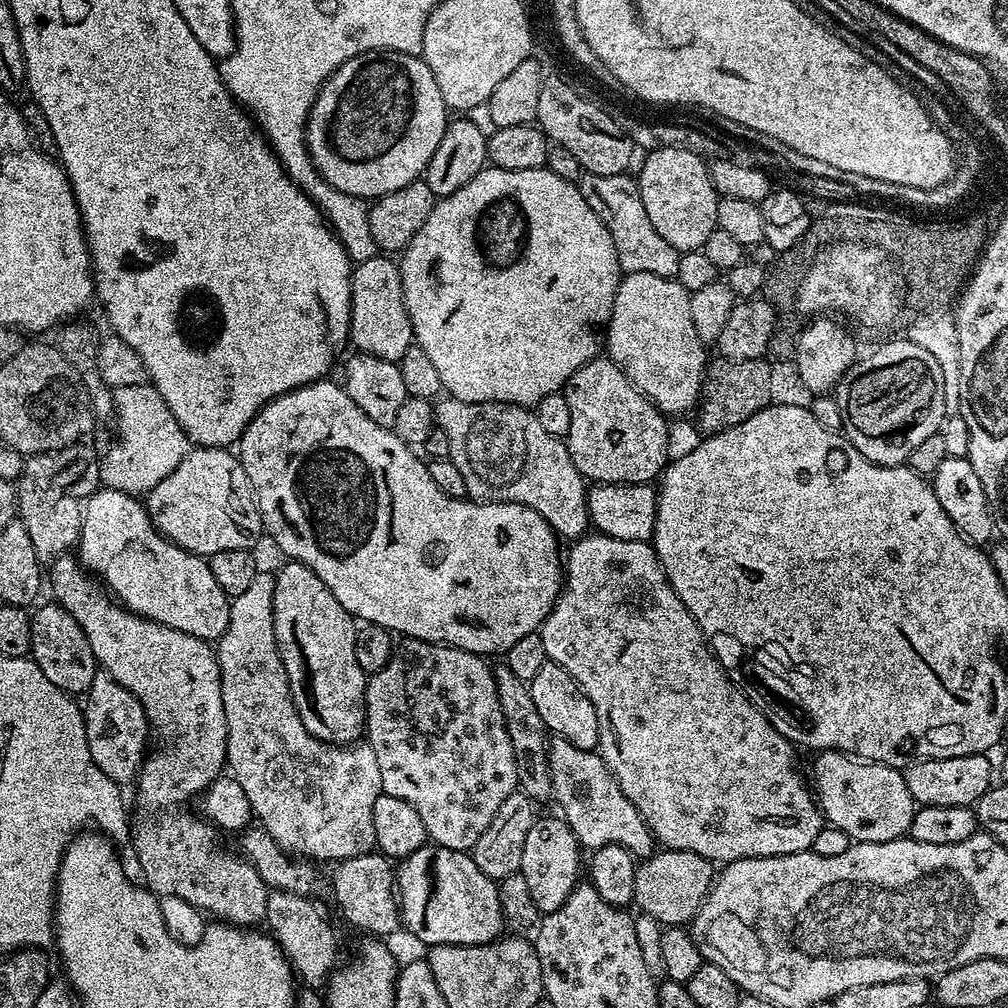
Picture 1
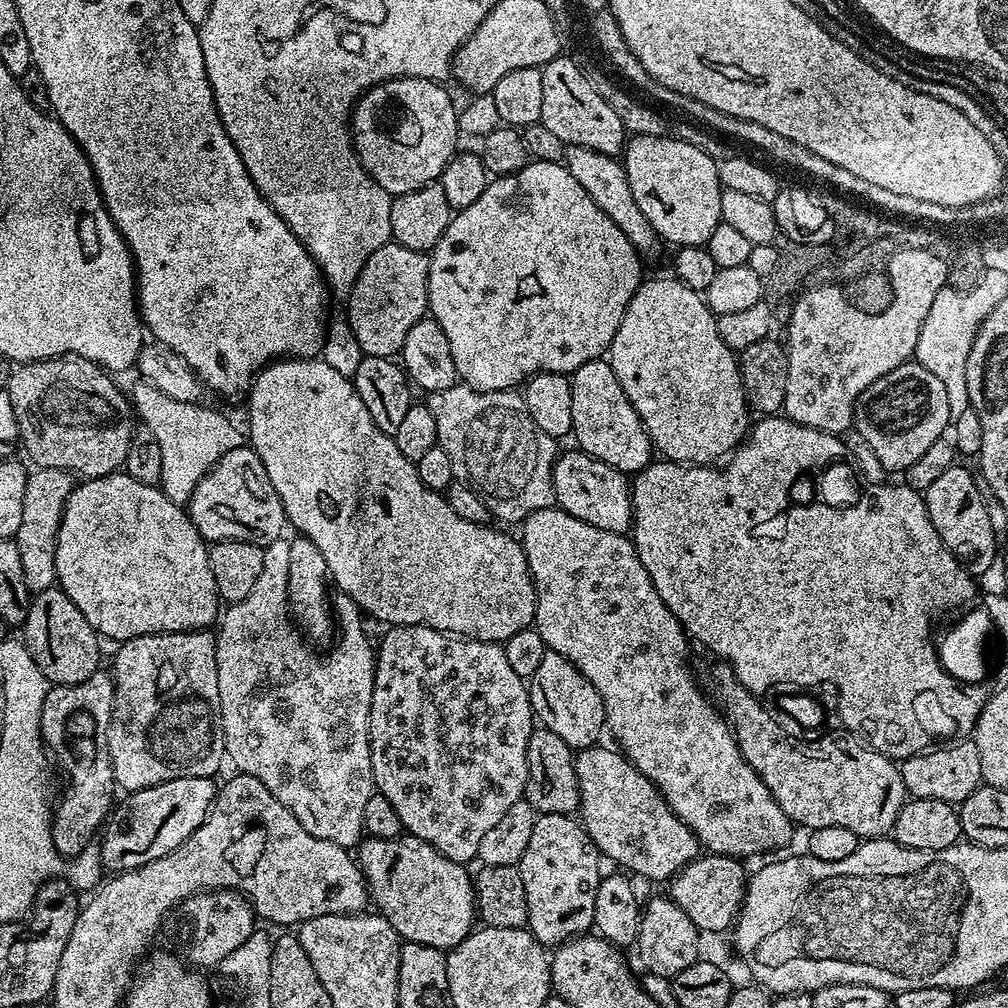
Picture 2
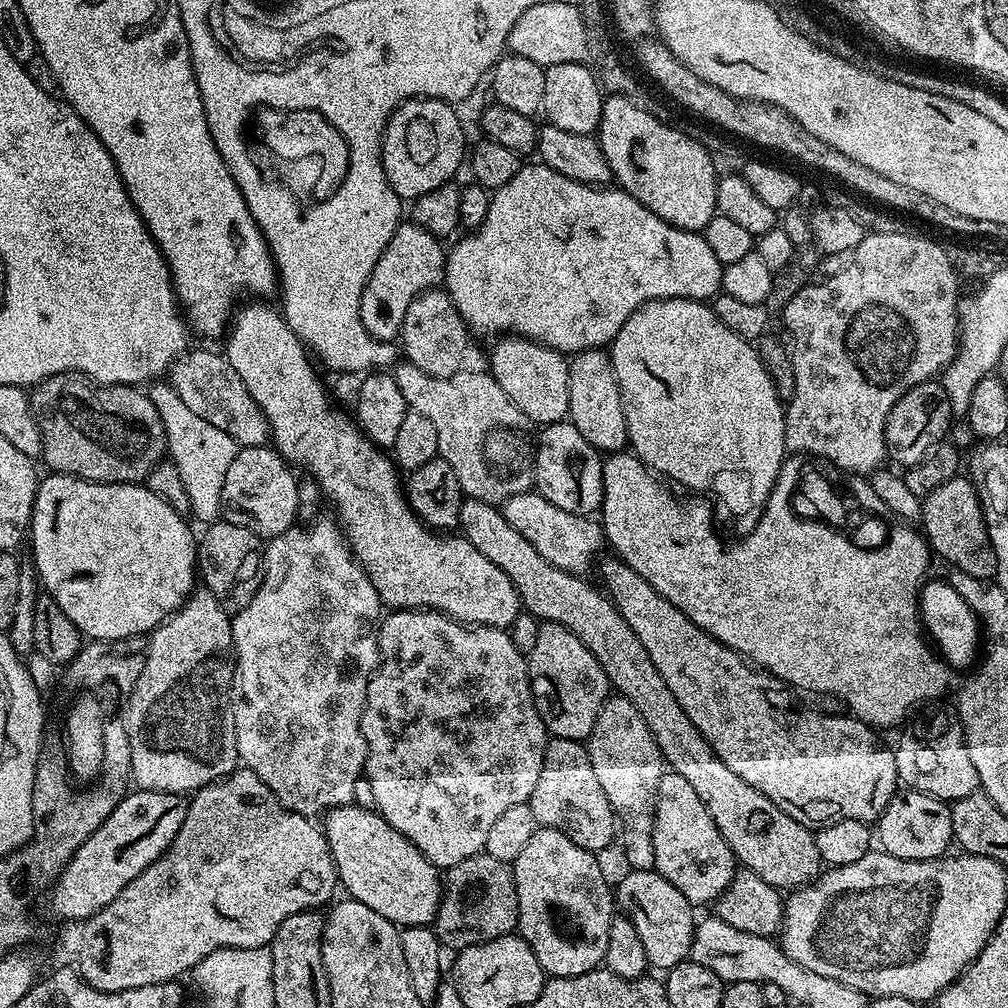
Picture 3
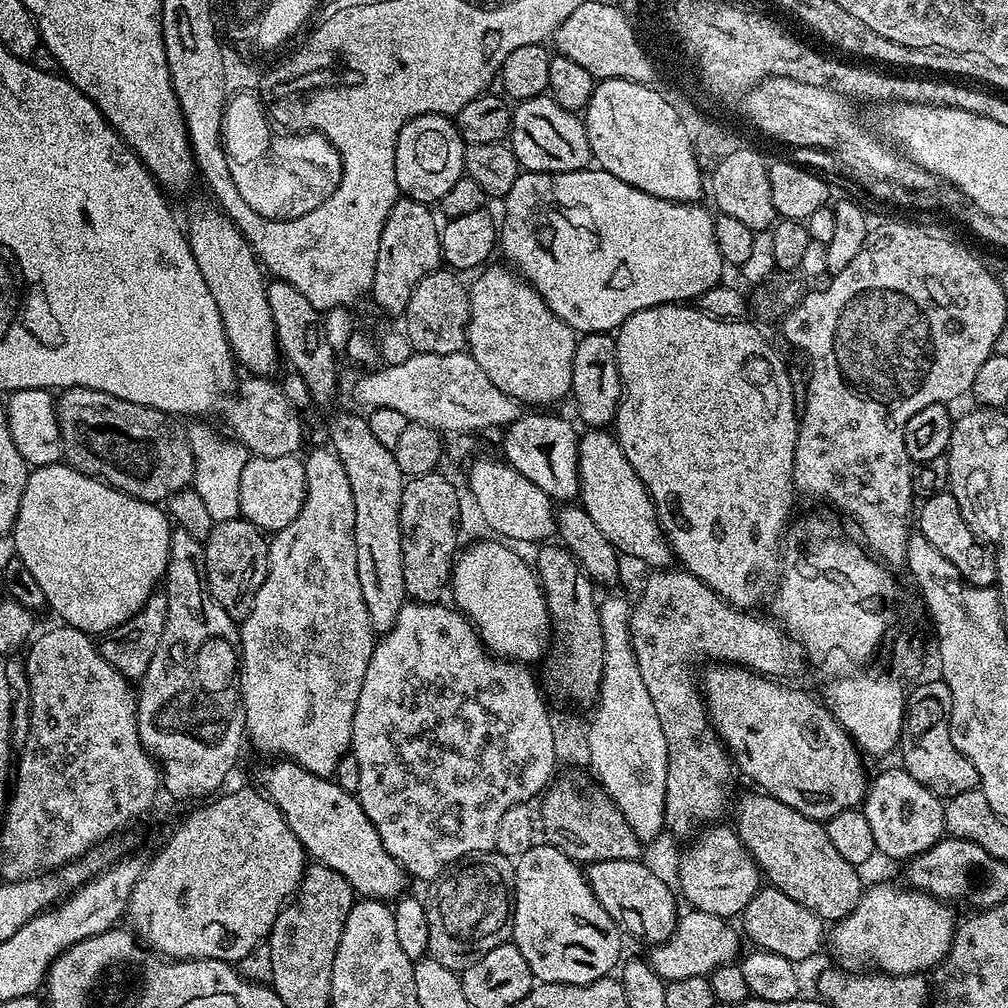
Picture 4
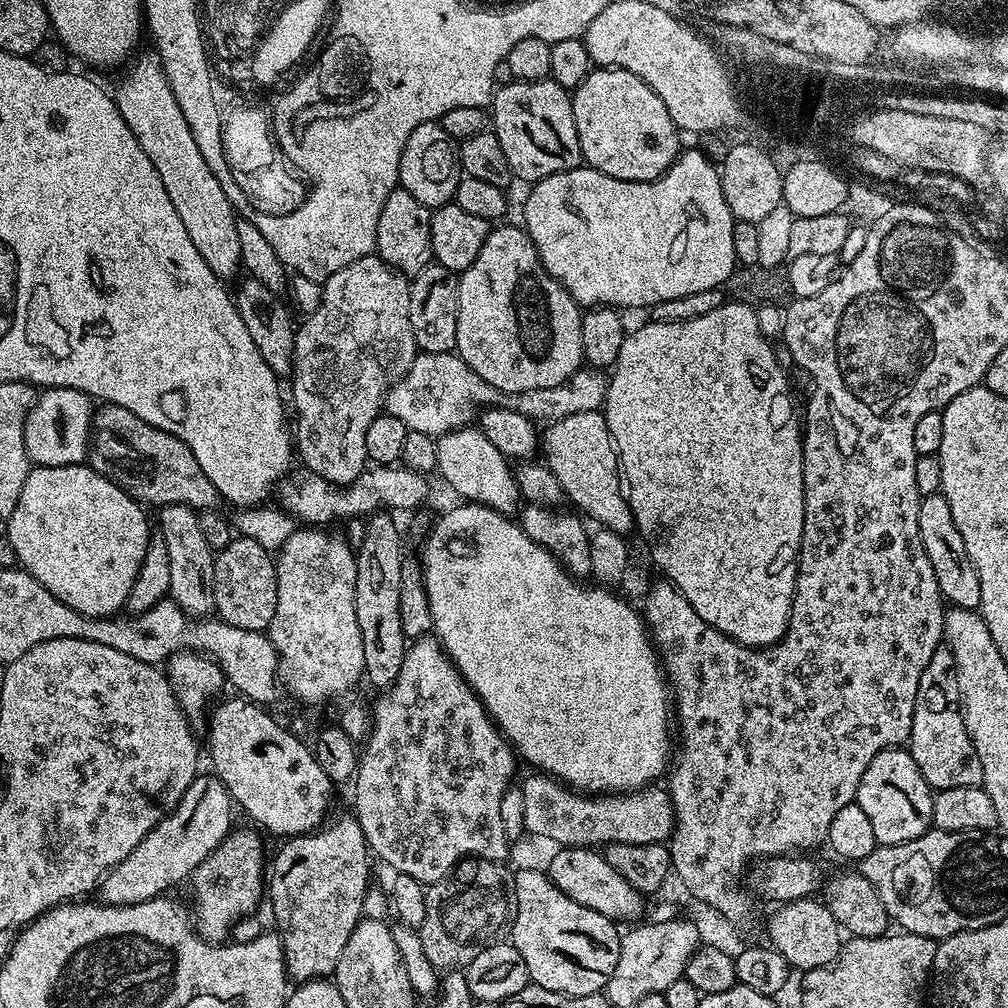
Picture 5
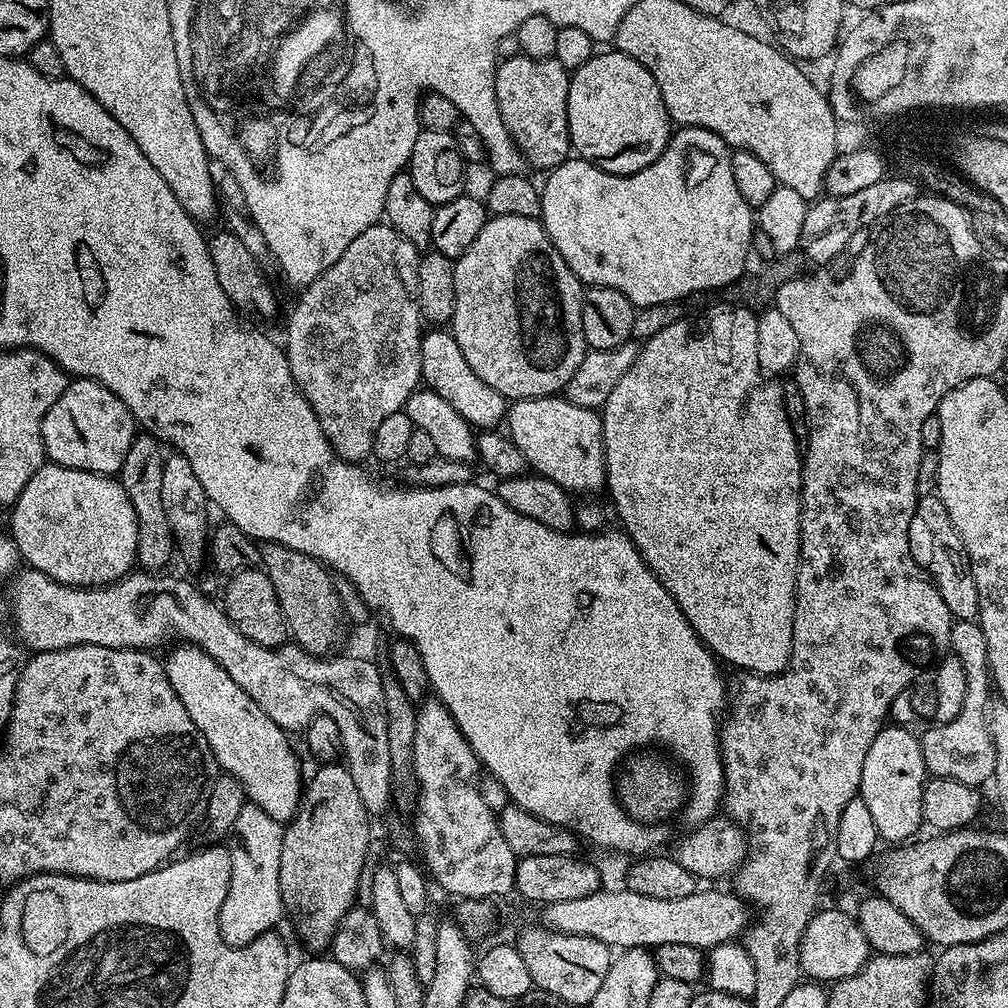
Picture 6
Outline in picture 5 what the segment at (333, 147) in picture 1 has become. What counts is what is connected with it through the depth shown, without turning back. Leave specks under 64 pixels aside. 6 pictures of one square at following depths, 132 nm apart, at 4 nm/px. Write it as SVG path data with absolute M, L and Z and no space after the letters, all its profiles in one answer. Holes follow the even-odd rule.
M438 122L423 124L406 138L406 146L400 159L399 187L405 188L418 202L422 202L430 210L449 203L456 195L456 187L460 181L462 169L460 153L451 136L442 130Z

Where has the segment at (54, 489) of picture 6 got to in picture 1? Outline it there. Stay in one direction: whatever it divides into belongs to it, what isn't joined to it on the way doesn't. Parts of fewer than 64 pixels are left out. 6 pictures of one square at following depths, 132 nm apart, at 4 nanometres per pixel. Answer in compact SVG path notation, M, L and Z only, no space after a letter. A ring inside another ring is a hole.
M101 487L89 498L78 541L80 563L89 572L99 574L109 593L137 616L145 616L148 620L165 624L174 630L182 630L194 638L209 642L219 641L230 622L230 597L222 590L222 586L218 586L214 574L210 574L207 559L195 556L165 540L153 526L147 507L136 500L139 499L135 495L106 487Z

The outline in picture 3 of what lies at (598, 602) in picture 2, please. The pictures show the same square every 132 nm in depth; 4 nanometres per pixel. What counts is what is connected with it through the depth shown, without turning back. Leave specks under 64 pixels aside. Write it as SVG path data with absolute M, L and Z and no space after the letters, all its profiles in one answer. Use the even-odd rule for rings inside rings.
M529 490L522 494L514 494L510 499L503 501L502 511L506 522L546 558L554 566L573 574L587 573L587 568L601 555L600 547L605 547L606 537L603 527L599 523L595 524L595 519L570 514L558 506L554 506L535 490Z

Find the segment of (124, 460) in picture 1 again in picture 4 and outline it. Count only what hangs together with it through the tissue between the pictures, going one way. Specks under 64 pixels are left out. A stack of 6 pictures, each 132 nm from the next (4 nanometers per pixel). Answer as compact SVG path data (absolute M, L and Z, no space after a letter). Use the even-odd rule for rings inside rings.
M204 422L189 423L187 430L196 471L192 484L204 505L208 507L210 518L217 524L237 519L241 515L238 488L242 482L242 470L250 458L248 449L232 438L220 441Z

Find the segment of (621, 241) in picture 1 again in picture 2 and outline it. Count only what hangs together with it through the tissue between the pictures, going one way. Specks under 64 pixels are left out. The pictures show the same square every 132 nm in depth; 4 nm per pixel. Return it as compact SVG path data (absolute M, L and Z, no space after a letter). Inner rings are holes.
M569 144L565 147L562 163L570 170L570 174L574 174L578 186L582 186L582 190L586 190L590 198L594 198L598 210L602 210L602 214L606 214L606 218L610 218L610 222L614 222L614 226L618 226L630 238L641 257L659 254L662 247L660 235L656 233L654 226L650 226L650 222L646 222L646 214L642 214L638 202L634 202L630 178L626 178L626 170L617 157L598 154L598 150L590 150L586 146Z

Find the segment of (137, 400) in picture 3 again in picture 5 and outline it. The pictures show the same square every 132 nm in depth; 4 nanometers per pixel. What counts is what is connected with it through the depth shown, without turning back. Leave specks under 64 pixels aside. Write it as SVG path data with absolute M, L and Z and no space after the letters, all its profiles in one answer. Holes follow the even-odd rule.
M104 404L95 409L86 460L99 476L117 484L141 505L181 504L197 510L217 507L218 493L214 482L206 478L190 446L174 438L174 434L142 422L138 414L130 414L130 410L122 406Z

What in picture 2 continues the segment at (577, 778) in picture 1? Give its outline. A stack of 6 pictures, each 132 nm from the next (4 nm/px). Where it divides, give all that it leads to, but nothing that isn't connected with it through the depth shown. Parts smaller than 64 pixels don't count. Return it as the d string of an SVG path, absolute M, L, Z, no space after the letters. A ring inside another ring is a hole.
M593 746L579 749L576 757L576 777L580 787L580 806L578 819L583 824L586 834L594 842L594 846L600 851L605 861L613 860L621 864L629 873L645 876L653 882L671 881L676 873L680 872L692 860L701 855L702 845L695 834L670 810L670 806L664 800L663 794L654 787L650 778L646 778L639 772L628 757L619 750L611 752L608 748Z

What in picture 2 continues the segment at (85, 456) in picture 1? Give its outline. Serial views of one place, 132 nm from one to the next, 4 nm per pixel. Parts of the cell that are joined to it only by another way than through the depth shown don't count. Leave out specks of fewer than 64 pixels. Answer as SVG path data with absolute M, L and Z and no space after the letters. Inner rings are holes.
M37 467L35 471L29 475L26 482L26 498L22 498L22 526L18 526L14 537L18 546L18 554L22 554L22 570L26 577L26 586L29 593L32 594L50 590L57 583L56 543L58 542L58 530L62 522L64 507L74 487L73 473L63 472L61 468Z

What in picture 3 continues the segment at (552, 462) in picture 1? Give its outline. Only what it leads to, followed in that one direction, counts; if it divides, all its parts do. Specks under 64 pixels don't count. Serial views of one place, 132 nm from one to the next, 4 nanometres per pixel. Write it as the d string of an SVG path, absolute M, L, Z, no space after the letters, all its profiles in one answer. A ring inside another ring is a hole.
M407 362L395 365L394 375L409 409L426 414L438 430L439 459L450 462L465 497L499 505L534 484L534 444L518 429L529 423L526 414L506 398L506 390L487 371L461 370L441 380Z

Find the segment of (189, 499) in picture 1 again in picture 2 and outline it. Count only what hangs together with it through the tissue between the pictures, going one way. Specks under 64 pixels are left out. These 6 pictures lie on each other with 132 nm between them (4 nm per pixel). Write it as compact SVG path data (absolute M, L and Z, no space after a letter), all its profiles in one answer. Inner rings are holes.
M250 446L230 450L200 479L186 511L205 542L237 540L267 546L285 535L282 498Z

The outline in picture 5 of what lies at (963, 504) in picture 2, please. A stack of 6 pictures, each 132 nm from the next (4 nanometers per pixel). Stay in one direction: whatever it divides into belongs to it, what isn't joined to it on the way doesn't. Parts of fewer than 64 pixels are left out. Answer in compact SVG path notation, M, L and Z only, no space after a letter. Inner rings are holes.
M937 494L921 499L918 530L926 558L930 558L930 566L934 566L934 578L938 578L940 593L944 595L945 601L958 608L979 609L982 586L978 582L976 568L970 562L970 554L966 554L966 542L962 542L962 534L958 534L958 526L954 526L950 502L946 502L944 496Z

